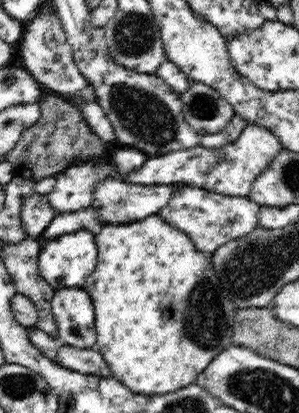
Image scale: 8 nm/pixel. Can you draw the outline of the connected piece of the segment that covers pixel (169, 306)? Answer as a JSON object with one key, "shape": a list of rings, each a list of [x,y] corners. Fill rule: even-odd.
{"shape":[[[158,213],[146,216],[141,220],[126,222],[125,224],[106,224],[99,232],[94,234],[96,246],[98,246],[98,263],[96,269],[86,279],[82,289],[90,294],[91,301],[95,308],[95,330],[97,342],[94,350],[100,352],[108,362],[111,374],[130,391],[140,394],[160,395],[163,393],[175,392],[182,387],[188,387],[196,383],[198,375],[204,368],[224,349],[233,344],[233,323],[236,308],[230,298],[226,295],[224,288],[218,283],[216,273],[211,269],[210,256],[200,252],[184,232],[176,229],[172,224],[165,222]]]}

